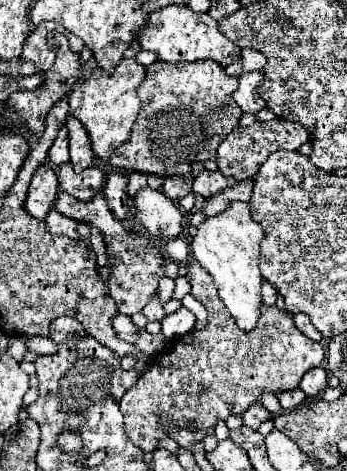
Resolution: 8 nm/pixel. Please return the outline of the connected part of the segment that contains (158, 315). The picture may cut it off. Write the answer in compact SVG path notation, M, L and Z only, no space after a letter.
M153 296L151 300L149 300L149 304L143 308L143 314L147 316L147 320L149 322L161 322L167 314L165 314L165 310L163 310L163 306L159 304L159 300Z

